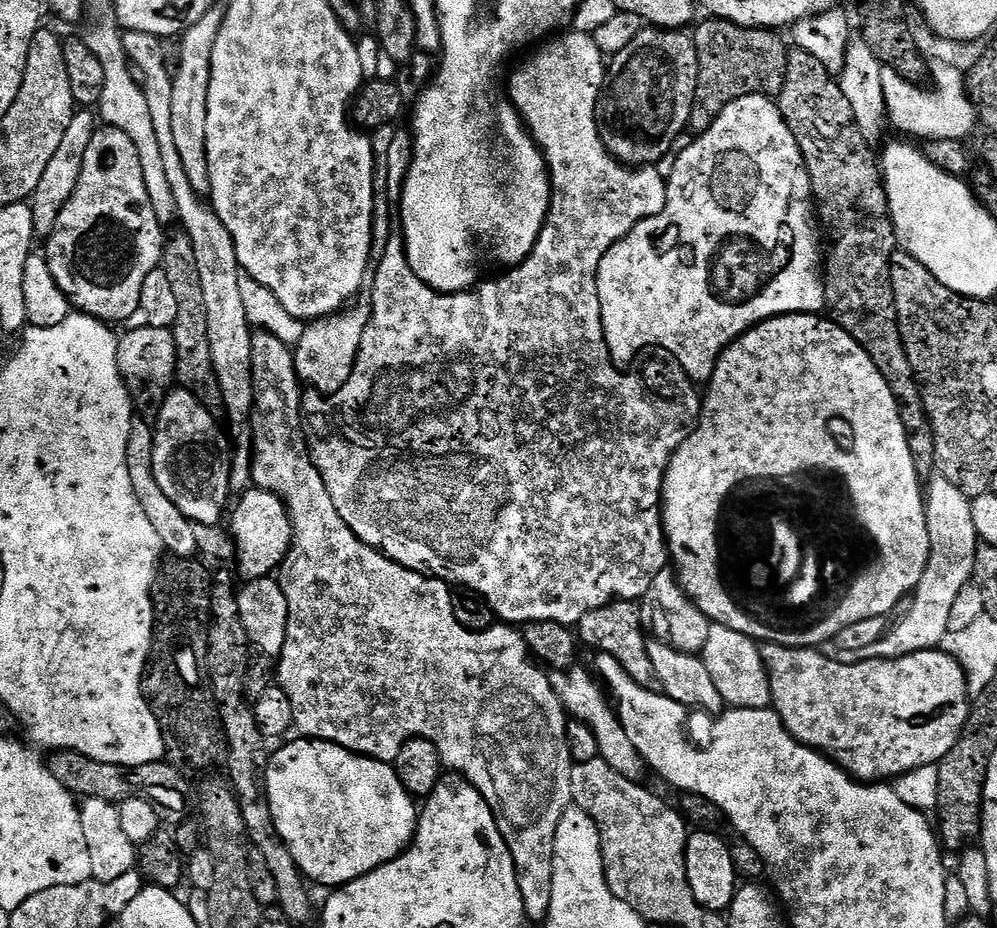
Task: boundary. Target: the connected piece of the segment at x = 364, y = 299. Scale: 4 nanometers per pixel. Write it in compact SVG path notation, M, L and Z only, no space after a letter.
M360 294L355 301L335 312L333 316L323 316L321 320L313 320L305 327L302 338L294 345L294 355L296 358L296 374L300 377L301 385L307 386L309 389L322 392L325 394L333 394L338 390L342 390L342 386L346 386L346 382L350 378L350 374L356 365L358 358L358 350L362 346L362 334L368 325L368 319L372 317L372 305L369 297Z

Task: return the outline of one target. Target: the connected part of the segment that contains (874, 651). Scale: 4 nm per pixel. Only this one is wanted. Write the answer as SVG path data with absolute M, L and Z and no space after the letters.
M936 474L927 481L924 509L930 534L930 558L915 592L911 593L912 605L908 613L893 628L891 625L884 637L874 642L874 646L866 646L862 650L839 650L835 653L835 660L843 664L853 664L859 660L893 660L906 654L939 649L942 638L949 632L954 598L958 598L962 586L973 583L978 537L971 506L970 497L945 476Z

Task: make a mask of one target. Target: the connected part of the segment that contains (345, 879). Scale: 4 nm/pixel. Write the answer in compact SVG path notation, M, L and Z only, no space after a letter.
M296 738L293 744L288 743L281 743L277 747L281 748L268 757L268 801L278 834L286 842L294 862L298 862L300 871L313 885L325 884L328 890L335 890L404 853L416 836L418 804L402 786L391 763L372 760L325 740Z

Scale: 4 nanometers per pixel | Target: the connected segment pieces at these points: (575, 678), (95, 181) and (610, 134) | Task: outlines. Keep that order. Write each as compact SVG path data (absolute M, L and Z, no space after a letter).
M573 666L567 670L556 670L551 673L552 688L558 694L558 698L564 704L564 711L573 721L585 720L592 736L596 739L596 748L599 759L606 761L618 774L634 781L641 779L640 775L646 772L646 765L640 757L638 750L634 748L634 742L630 742L629 735L622 726L613 701L609 693L602 687L601 681L591 671L588 672L581 666Z
M97 127L94 138L90 138L90 147L86 149L86 158L82 158L78 186L62 214L58 214L51 239L56 240L56 244L50 245L46 251L50 274L54 274L54 282L58 282L73 309L105 322L128 320L139 313L142 282L146 282L146 274L161 267L166 232L158 222L158 214L154 214L154 206L146 190L146 178L142 178L138 150L134 150L134 142L130 142L122 130Z
M646 26L616 56L611 57L606 68L604 87L596 103L596 125L600 127L602 142L609 152L621 162L632 166L656 166L672 148L672 143L688 128L690 106L698 78L696 43L684 30Z

